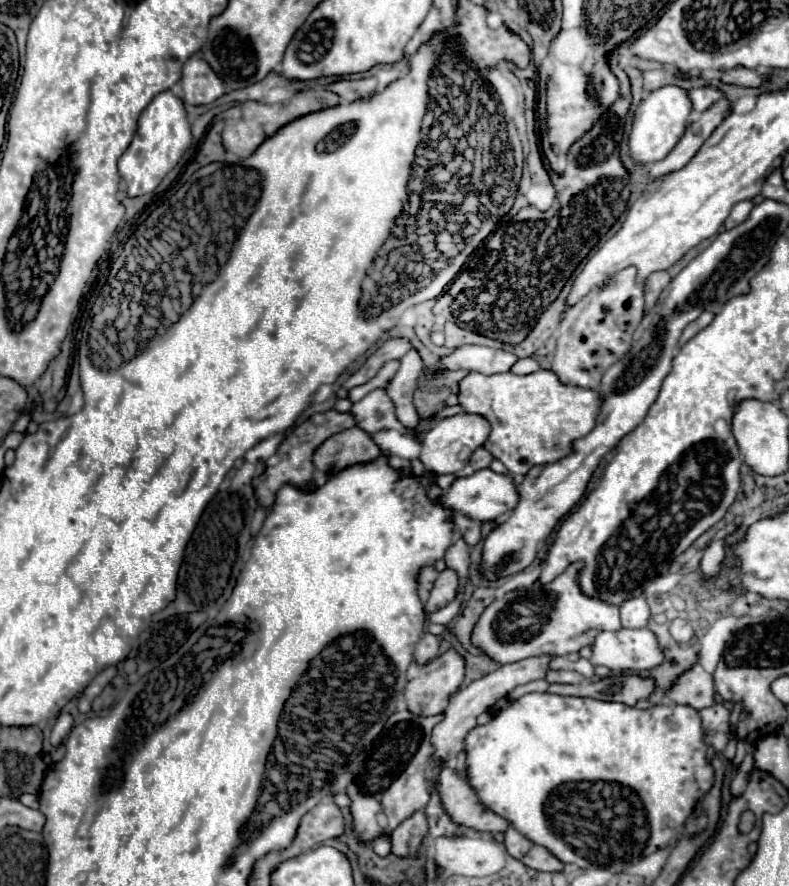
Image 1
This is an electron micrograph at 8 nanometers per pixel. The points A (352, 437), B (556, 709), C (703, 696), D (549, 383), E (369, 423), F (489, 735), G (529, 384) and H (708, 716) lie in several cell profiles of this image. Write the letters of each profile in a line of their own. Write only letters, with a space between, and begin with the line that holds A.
A
B F
C
D G
E
H

